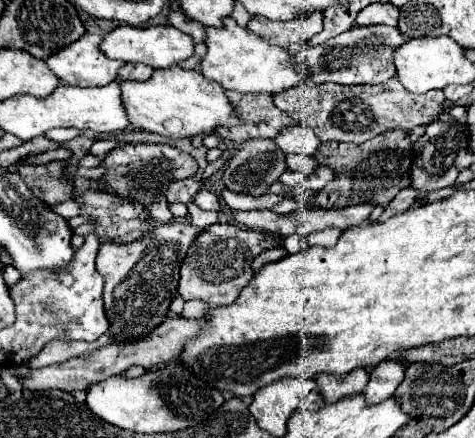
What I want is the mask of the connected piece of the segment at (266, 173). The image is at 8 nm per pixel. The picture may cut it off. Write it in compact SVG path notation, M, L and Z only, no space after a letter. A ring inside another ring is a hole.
M250 139L240 145L234 157L228 161L228 167L222 175L224 185L234 193L248 193L248 195L264 195L272 183L280 179L286 171L284 151L278 149L274 139Z

